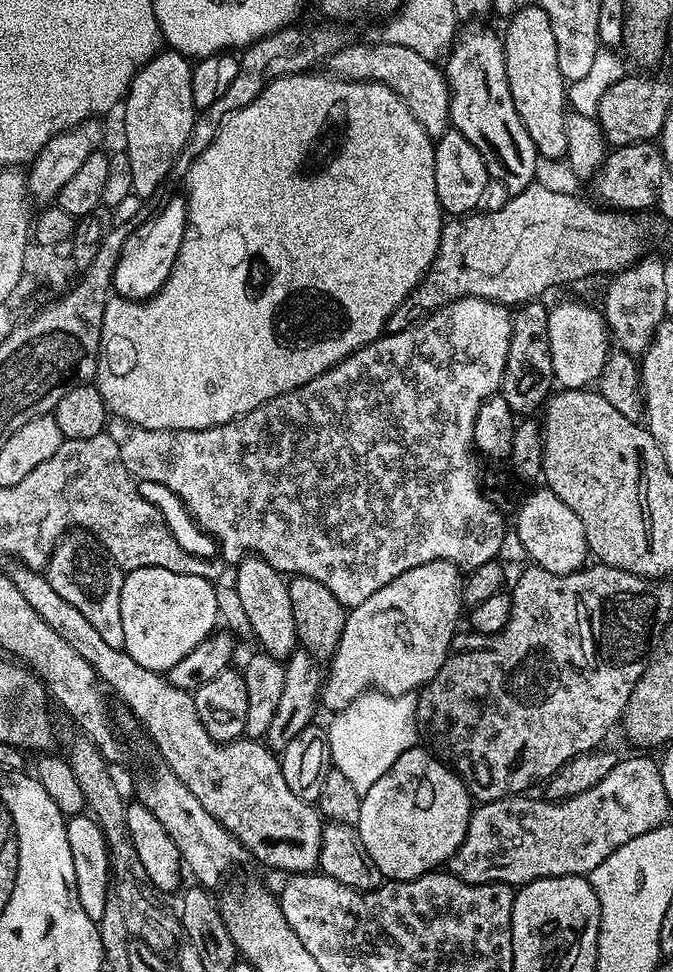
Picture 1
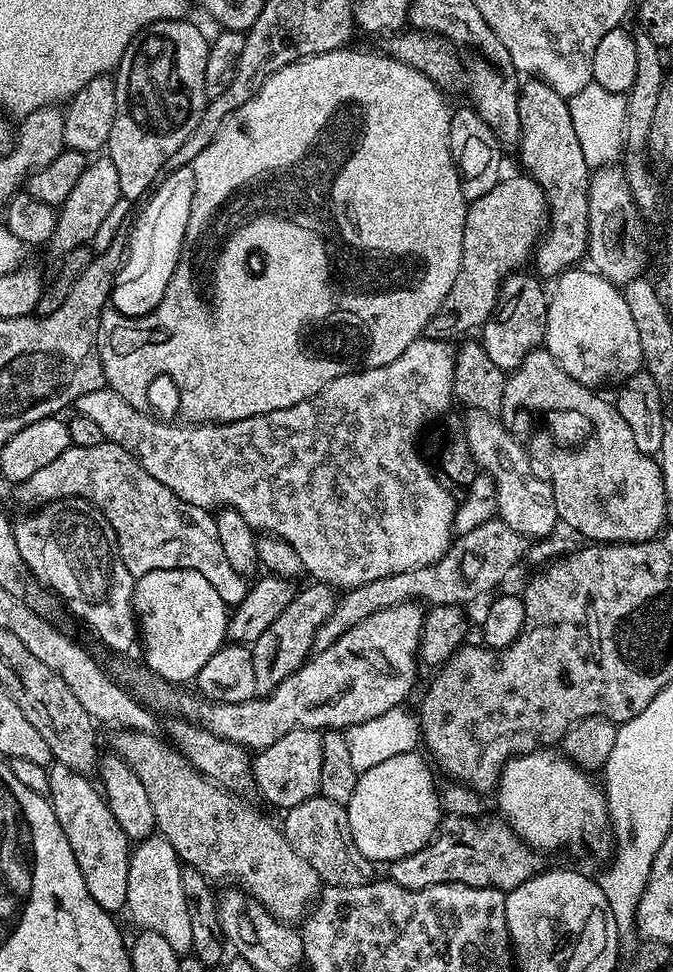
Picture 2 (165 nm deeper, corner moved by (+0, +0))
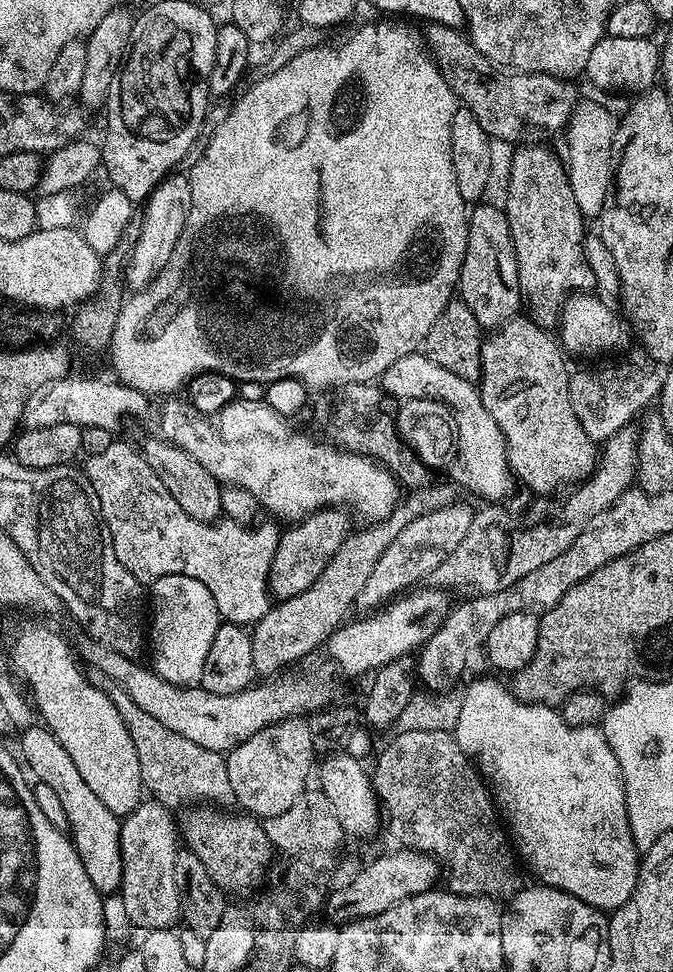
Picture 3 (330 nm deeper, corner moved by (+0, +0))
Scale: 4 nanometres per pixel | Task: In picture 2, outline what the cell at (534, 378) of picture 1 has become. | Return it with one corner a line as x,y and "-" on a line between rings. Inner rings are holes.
517,270
507,276
500,284
500,292
496,295
496,311
484,323
482,343
486,354
490,354
494,366
503,372
513,372
535,348
544,342
546,318
548,317
549,293
539,284
541,281
535,275
527,276
527,271

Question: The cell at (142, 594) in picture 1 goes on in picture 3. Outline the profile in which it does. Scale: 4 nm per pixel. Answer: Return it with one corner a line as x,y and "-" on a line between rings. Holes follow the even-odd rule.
170,574
150,584
150,648
152,644
152,661
150,667
163,680
176,684
180,688
199,685
202,678
202,666
206,666
206,654
210,654
210,642
218,634
222,617
214,602
214,594
198,582
198,578
186,578
186,574

